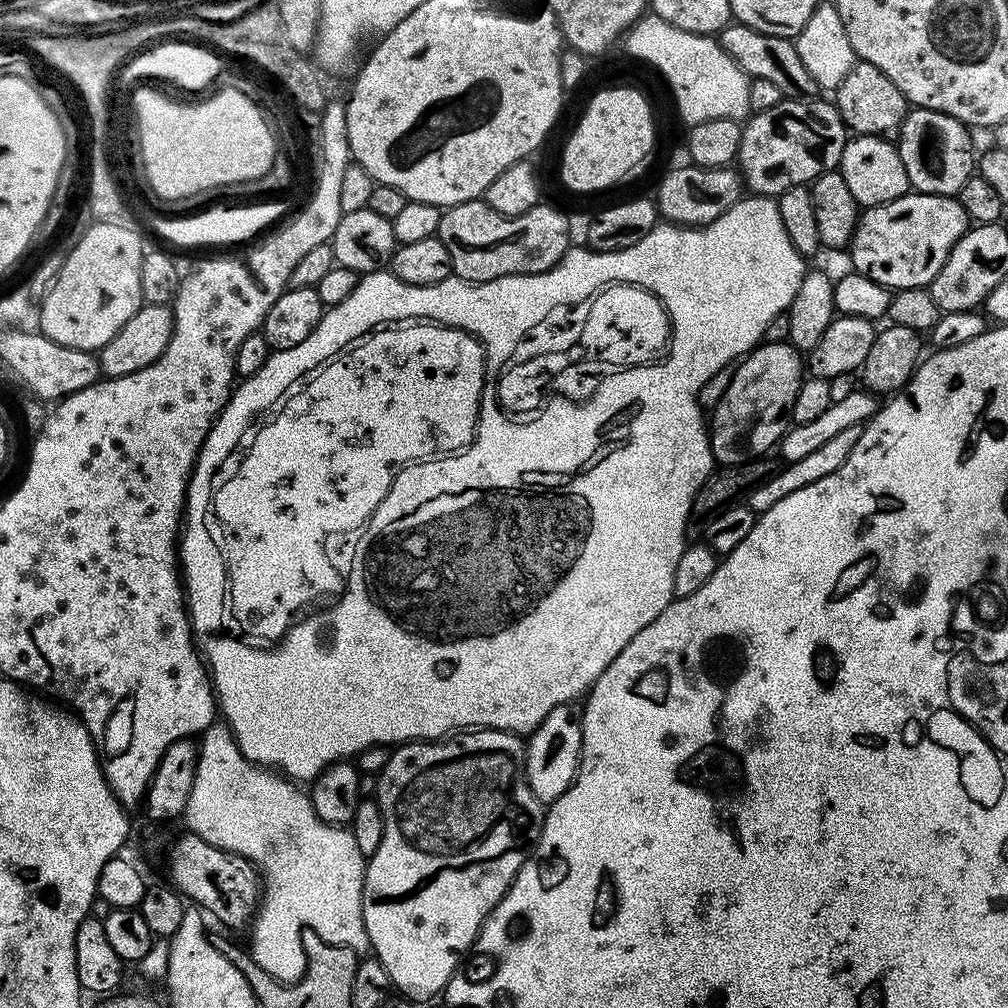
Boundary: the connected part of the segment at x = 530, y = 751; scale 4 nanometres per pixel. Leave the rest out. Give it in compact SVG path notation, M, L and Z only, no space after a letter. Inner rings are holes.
M579 703L554 706L550 714L530 733L526 740L523 775L528 775L528 792L542 802L551 802L563 794L576 780L582 750L584 717Z

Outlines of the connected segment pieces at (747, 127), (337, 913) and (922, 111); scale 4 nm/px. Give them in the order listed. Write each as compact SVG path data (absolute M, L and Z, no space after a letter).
M800 98L781 99L780 103L766 110L752 112L743 121L738 155L738 168L742 173L743 183L749 193L769 198L778 198L786 189L799 184L811 185L817 176L839 165L842 150L849 139L850 133L840 120L840 113L831 103L816 104L811 108L808 102Z
M217 722L210 725L199 737L196 777L194 778L194 786L188 799L188 805L184 807L183 814L183 819L185 821L188 820L188 824L186 824L187 831L198 834L198 838L210 842L210 846L218 846L224 852L238 854L256 865L262 877L262 895L258 905L258 911L250 924L250 929L252 928L252 948L250 947L250 955L255 964L262 966L262 970L266 970L266 974L270 974L276 980L280 981L281 984L294 984L304 977L306 961L304 959L304 937L302 933L305 930L318 934L318 938L322 938L328 944L347 944L357 954L367 953L370 948L368 935L364 929L362 898L360 897L360 893L364 891L366 857L359 852L352 831L344 826L324 823L322 818L315 812L311 795L305 790L303 792L300 788L303 787L297 786L289 777L281 774L279 771L269 770L267 767L247 760L240 747L236 744L235 738L232 737L232 731L228 729L228 725L223 722Z
M913 107L905 114L904 120L900 123L898 135L894 143L898 154L902 158L902 166L906 166L906 178L909 185L915 191L934 194L935 196L956 196L962 190L964 183L974 174L974 152L968 147L971 146L972 140L969 129L961 122L950 118L950 114L942 114L938 110L929 108Z

